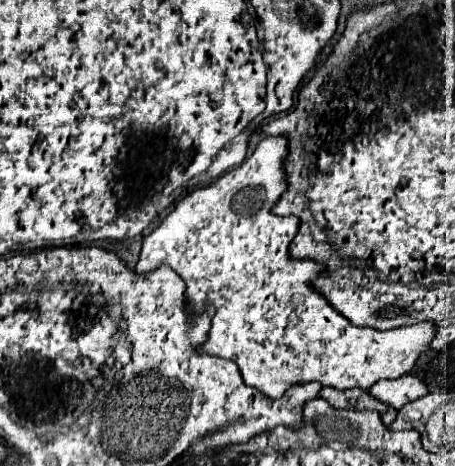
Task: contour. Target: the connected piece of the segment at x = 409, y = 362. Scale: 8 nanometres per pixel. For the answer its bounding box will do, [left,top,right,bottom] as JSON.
[136,137,434,399]

